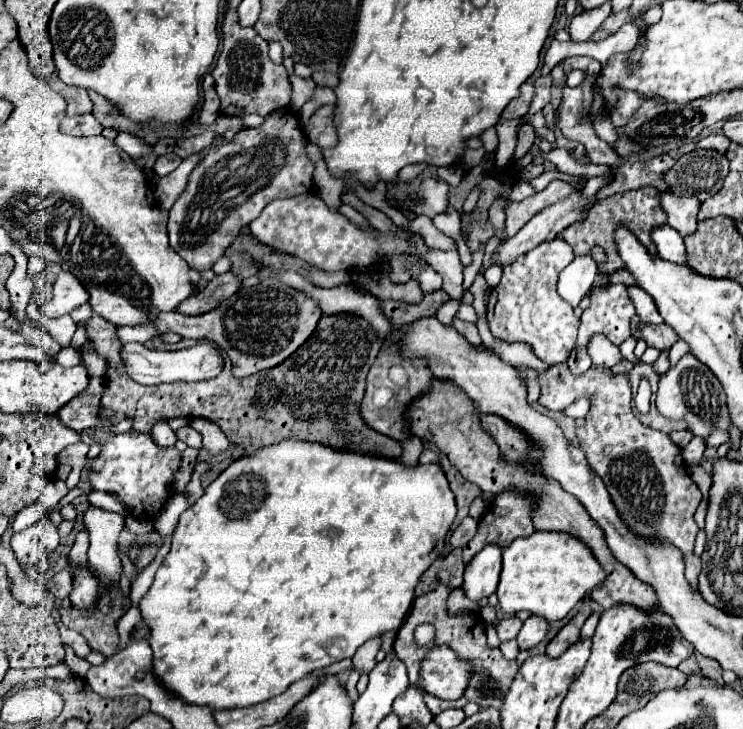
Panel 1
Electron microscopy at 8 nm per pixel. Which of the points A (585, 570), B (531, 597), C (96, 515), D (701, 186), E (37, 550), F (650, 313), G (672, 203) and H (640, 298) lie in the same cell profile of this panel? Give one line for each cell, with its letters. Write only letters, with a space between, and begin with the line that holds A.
A B
C
D
E
F H
G

